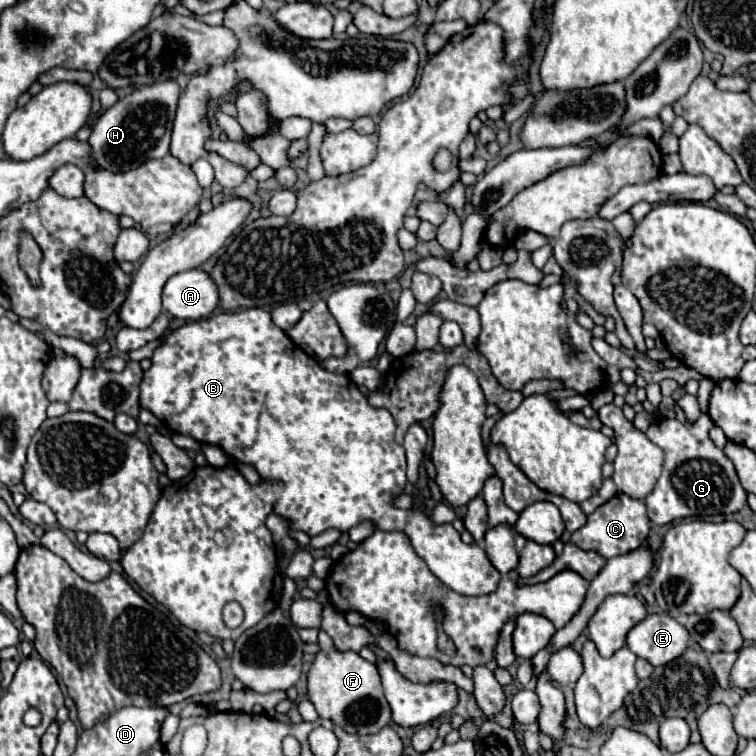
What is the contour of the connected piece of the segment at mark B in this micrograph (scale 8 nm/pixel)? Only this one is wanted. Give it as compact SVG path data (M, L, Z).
M259 307L253 309L245 309L245 311L237 311L237 313L219 313L215 317L209 319L199 319L199 321L191 321L181 325L179 329L169 331L161 345L155 349L153 357L151 357L151 369L145 371L143 381L141 381L141 397L139 397L139 405L143 409L149 409L157 419L161 419L163 423L167 423L169 429L173 429L175 433L183 433L193 437L199 443L209 443L209 445L217 445L221 447L231 459L239 461L239 463L247 463L253 465L257 469L257 473L261 475L261 479L265 481L273 481L273 483L283 483L283 491L279 495L279 499L273 505L273 513L287 519L289 527L307 533L309 537L319 535L327 529L339 529L341 533L347 533L351 527L355 527L361 521L373 521L377 525L377 529L381 531L403 531L409 537L409 543L413 547L413 551L427 563L427 567L431 569L431 573L435 577L439 577L449 589L461 593L461 595L487 595L493 593L497 589L499 583L499 571L491 565L491 561L487 559L485 551L473 543L473 545L465 545L461 541L461 535L453 529L451 523L445 525L437 525L431 521L431 517L425 513L425 509L421 507L421 511L403 511L397 509L393 505L393 497L401 495L405 489L405 449L401 445L395 443L395 419L393 415L383 409L383 407L371 407L367 403L367 397L357 389L357 385L353 383L353 379L345 373L331 373L327 369L323 369L313 357L309 357L303 349L299 349L283 329L279 329L273 321L271 315Z

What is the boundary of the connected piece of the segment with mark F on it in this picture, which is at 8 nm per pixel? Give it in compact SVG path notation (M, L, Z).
M319 629L319 641L317 643L321 647L321 651L315 655L315 661L313 661L311 669L309 669L307 681L309 681L309 701L315 705L319 717L321 719L331 719L335 725L343 727L347 733L361 733L361 735L377 733L385 725L389 725L391 723L391 709L389 709L389 705L387 705L387 701L383 697L377 665L365 661L355 651L345 651L345 653L335 651L331 637L323 629Z

